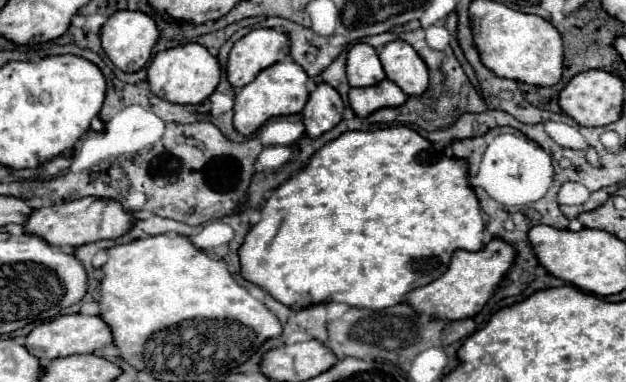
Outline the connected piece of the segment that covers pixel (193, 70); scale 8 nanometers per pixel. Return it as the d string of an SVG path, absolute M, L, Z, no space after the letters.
M188 42L176 48L158 52L148 66L146 82L150 90L162 100L168 100L172 104L200 104L216 90L220 82L220 74L222 72L216 56L212 56L204 46L196 42Z

